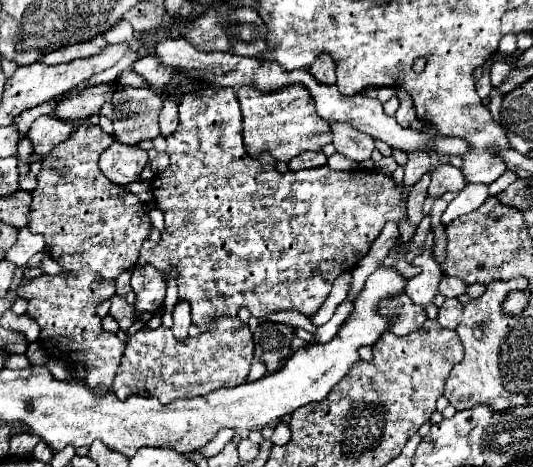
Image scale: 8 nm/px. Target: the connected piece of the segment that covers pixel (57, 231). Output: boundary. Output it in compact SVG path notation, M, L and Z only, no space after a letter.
M85 123L67 141L59 143L51 153L43 157L43 167L37 175L37 187L31 191L33 201L29 213L29 229L45 237L45 249L49 251L49 257L57 261L67 275L41 275L29 281L22 277L19 286L19 297L27 301L29 317L35 319L41 327L39 345L53 359L65 361L71 367L83 365L87 371L83 381L91 389L99 389L101 397L113 393L113 375L119 367L125 343L117 335L103 331L101 317L97 315L97 305L115 295L115 279L137 263L139 249L143 241L149 239L149 233L153 229L147 205L125 187L111 183L99 169L101 153L113 143L113 135L107 135L99 125Z

